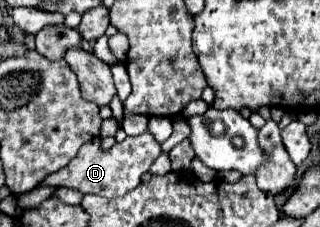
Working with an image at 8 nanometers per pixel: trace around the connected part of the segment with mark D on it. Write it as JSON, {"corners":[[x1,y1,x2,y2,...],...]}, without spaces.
{"corners":[[145,132,141,136,127,136,123,142,113,144,113,148,107,152,101,150,101,140,95,138,95,140,89,140,87,144,83,144,83,148,75,156,75,160,71,160,71,164,67,164,59,172,51,174,43,184,67,186,67,188,75,188,83,194,117,198,141,184,141,174,145,174,151,168,151,164,157,160,159,154,161,154,161,146,149,132]]}

